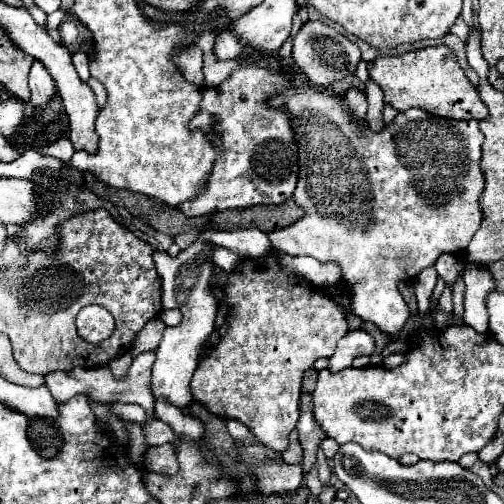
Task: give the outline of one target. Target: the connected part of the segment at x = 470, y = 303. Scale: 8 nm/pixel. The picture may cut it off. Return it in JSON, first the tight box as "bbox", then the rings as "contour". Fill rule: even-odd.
{"bbox":[464,265,496,333],"contour":[[[466,265],[464,269],[464,323],[476,329],[478,333],[488,333],[488,311],[486,295],[496,289],[488,269],[484,265]]]}

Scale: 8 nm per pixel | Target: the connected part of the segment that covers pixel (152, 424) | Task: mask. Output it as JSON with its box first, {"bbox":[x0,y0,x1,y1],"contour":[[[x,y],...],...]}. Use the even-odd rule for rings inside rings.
{"bbox":[141,419,174,447],"contour":[[[148,419],[141,426],[142,429],[144,429],[144,439],[146,439],[146,443],[148,443],[150,447],[174,441],[174,432],[170,426],[158,419]]]}

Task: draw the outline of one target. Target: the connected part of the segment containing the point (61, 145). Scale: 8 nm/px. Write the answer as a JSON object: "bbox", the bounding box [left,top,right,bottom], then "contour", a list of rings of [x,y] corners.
{"bbox":[34,139,74,161],"contour":[[[58,139],[56,143],[48,145],[48,147],[34,147],[34,151],[38,151],[40,155],[48,155],[48,157],[56,157],[62,161],[70,161],[72,153],[74,153],[74,145],[68,139]]]}

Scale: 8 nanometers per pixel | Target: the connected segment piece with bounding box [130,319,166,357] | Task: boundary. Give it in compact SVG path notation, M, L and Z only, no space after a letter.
M160 319L146 323L144 329L142 329L142 331L138 333L138 337L134 339L130 353L136 357L136 355L140 355L140 353L144 353L144 351L154 351L154 349L158 347L160 339L162 339L164 329L166 329L166 325L164 325Z

